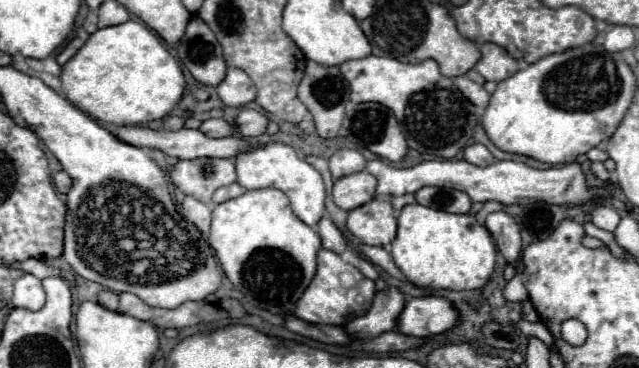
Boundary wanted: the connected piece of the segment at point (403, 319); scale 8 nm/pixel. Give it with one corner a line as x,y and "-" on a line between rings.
444,297
408,299
396,319
396,331
410,337
430,337
458,323
458,313

